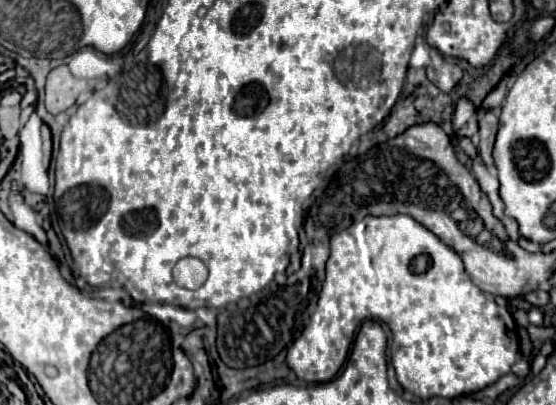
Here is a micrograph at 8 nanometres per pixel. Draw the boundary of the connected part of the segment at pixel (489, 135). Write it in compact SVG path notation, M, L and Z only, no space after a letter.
M496 110L480 112L480 146L478 146L478 152L480 152L482 162L488 168L494 166L492 148L494 148L496 132L498 132L498 112Z

